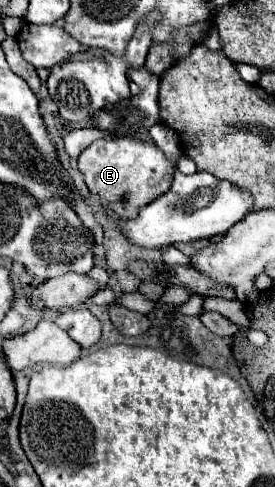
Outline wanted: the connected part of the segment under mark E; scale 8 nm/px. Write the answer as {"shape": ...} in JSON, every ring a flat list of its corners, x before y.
{"shape":[[112,137,98,139,78,157,78,169,84,173,84,181,90,191,100,197,104,207,110,207,114,215,134,219,138,209,154,201,172,187,174,163,158,149,152,139]]}

